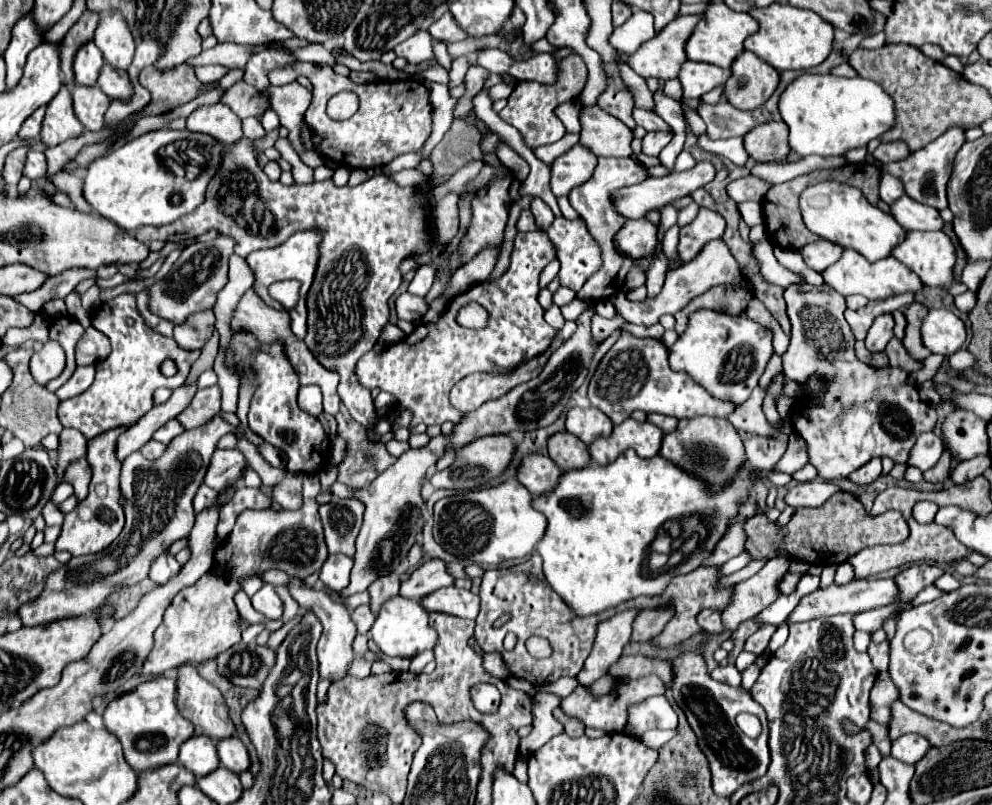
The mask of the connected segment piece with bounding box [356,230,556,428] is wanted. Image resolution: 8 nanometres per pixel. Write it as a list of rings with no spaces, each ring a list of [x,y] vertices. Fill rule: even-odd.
[[[544,230],[518,232],[514,238],[514,250],[510,254],[510,266],[500,278],[480,282],[454,296],[448,304],[448,312],[444,312],[438,322],[426,324],[426,328],[416,328],[410,336],[392,346],[382,348],[376,344],[374,350],[368,352],[356,366],[362,386],[390,392],[396,398],[396,406],[412,412],[410,428],[420,422],[430,426],[452,420],[456,424],[462,414],[448,402],[450,388],[456,384],[456,380],[462,380],[476,370],[510,372],[520,362],[542,354],[556,336],[556,330],[546,324],[544,310],[536,300],[540,292],[538,276],[554,258],[556,250],[552,248],[552,242]],[[470,300],[478,300],[478,304],[482,304],[490,314],[490,324],[484,330],[466,330],[456,324],[458,308]]]

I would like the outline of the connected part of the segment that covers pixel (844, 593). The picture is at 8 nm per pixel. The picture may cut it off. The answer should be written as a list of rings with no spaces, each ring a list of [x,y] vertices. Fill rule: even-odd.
[[[854,580],[848,582],[846,586],[836,586],[830,584],[828,588],[818,588],[812,594],[804,596],[800,604],[794,608],[794,612],[788,616],[788,622],[804,622],[804,620],[814,620],[822,616],[834,616],[834,614],[854,614],[854,612],[864,612],[872,608],[880,608],[886,604],[892,604],[896,598],[898,590],[894,580]]]

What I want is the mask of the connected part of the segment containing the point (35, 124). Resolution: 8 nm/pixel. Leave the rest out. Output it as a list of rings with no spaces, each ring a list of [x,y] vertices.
[[[42,106],[42,110],[36,110],[30,118],[26,118],[26,122],[22,124],[22,130],[18,132],[20,138],[24,140],[34,140],[40,136],[40,126],[42,126],[42,118],[46,114],[46,106]]]

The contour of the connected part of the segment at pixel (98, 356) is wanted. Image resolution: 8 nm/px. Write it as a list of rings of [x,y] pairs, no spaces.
[[[88,326],[82,334],[80,344],[76,346],[76,364],[86,366],[86,364],[96,364],[104,360],[110,354],[110,342],[106,334],[100,330],[94,330],[94,326]]]

